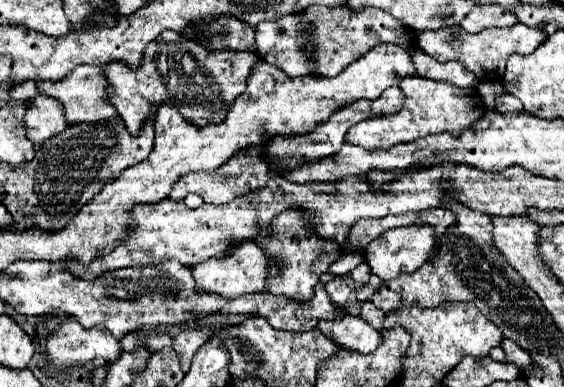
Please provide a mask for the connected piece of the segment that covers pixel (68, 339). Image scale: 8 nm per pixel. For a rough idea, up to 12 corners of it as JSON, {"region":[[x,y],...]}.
{"region":[[67,315],[47,335],[57,369],[113,361],[121,345],[101,325],[85,329]]}

